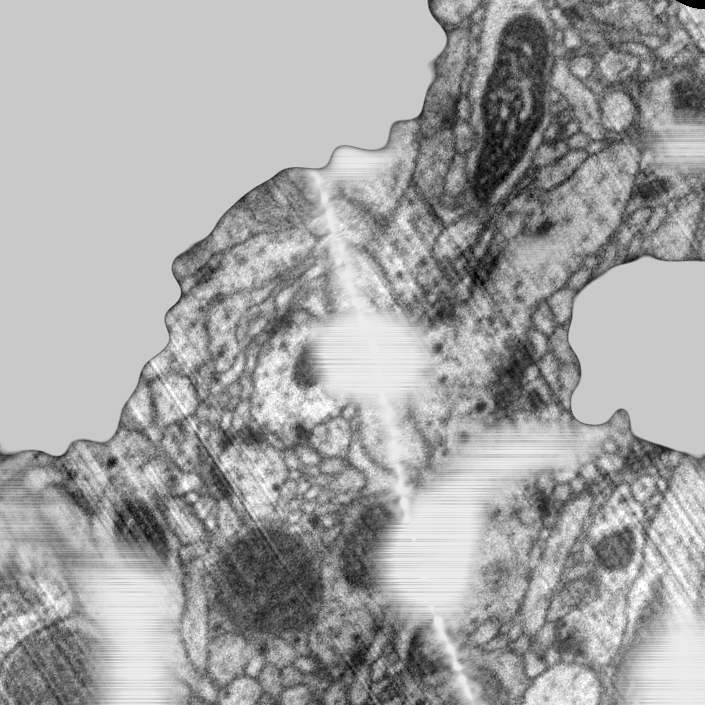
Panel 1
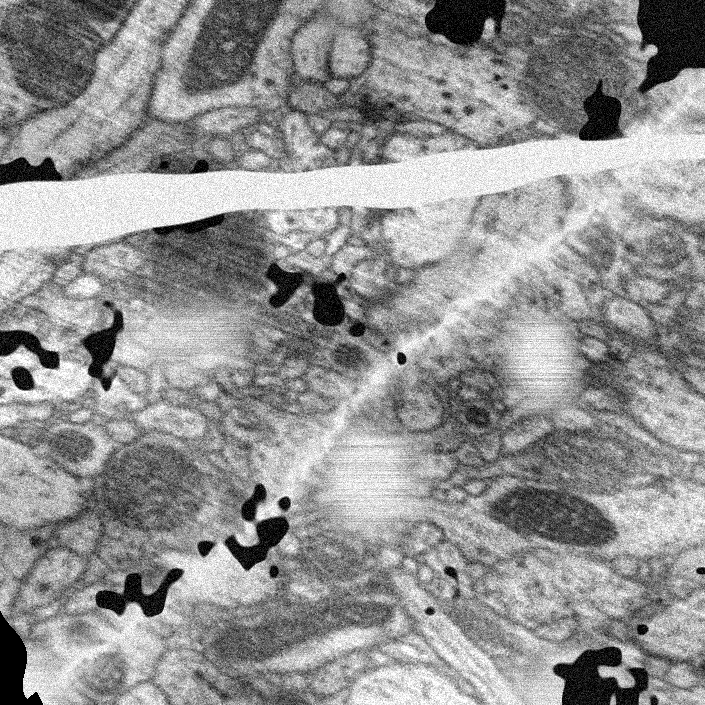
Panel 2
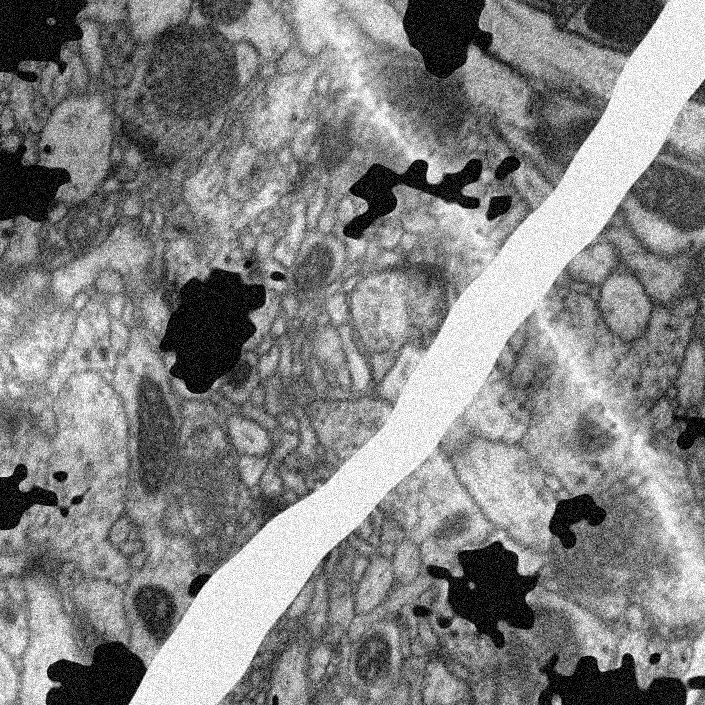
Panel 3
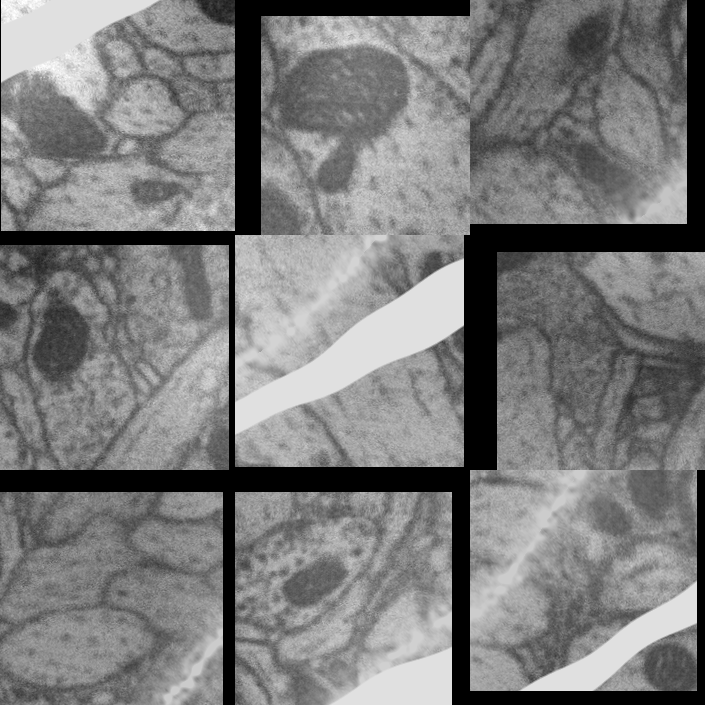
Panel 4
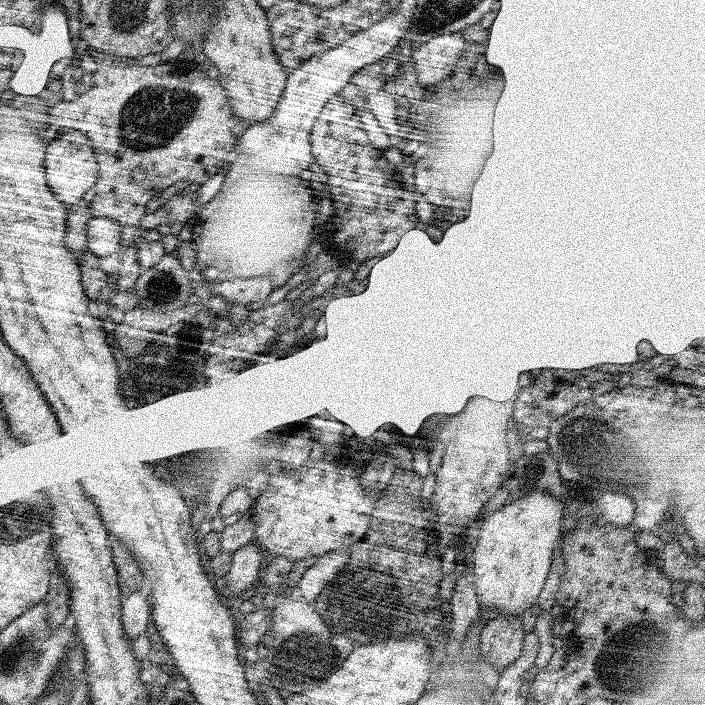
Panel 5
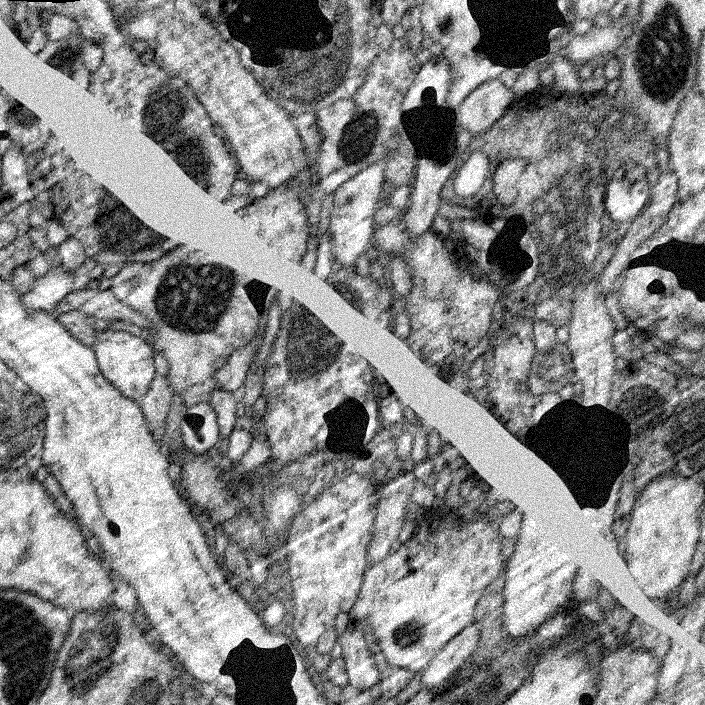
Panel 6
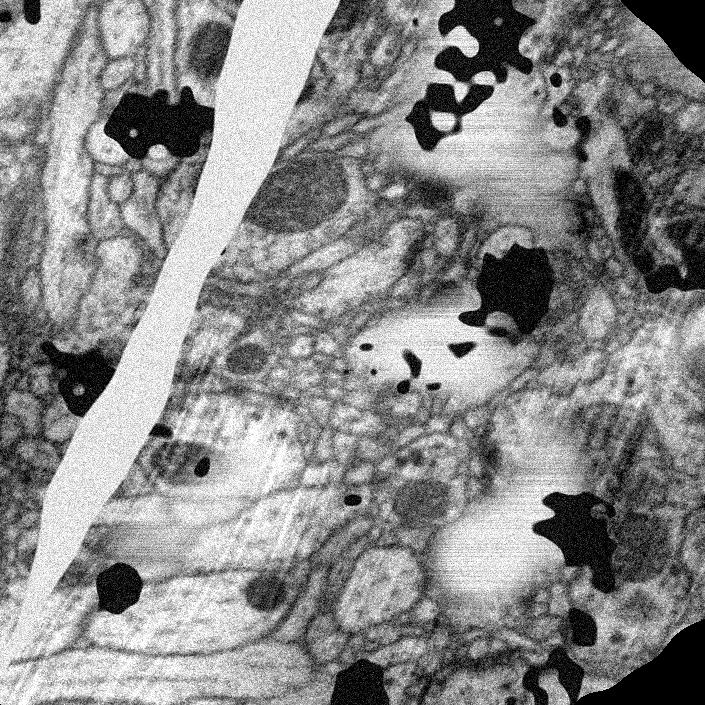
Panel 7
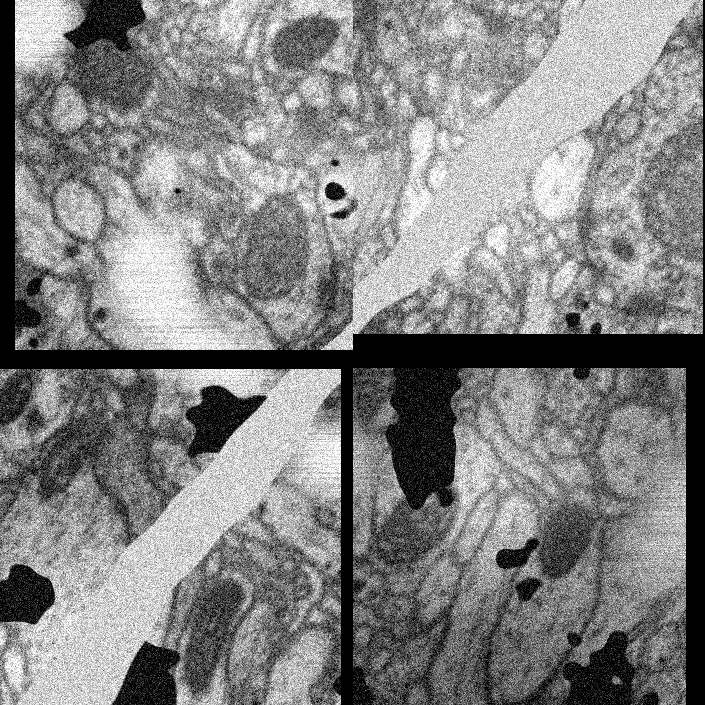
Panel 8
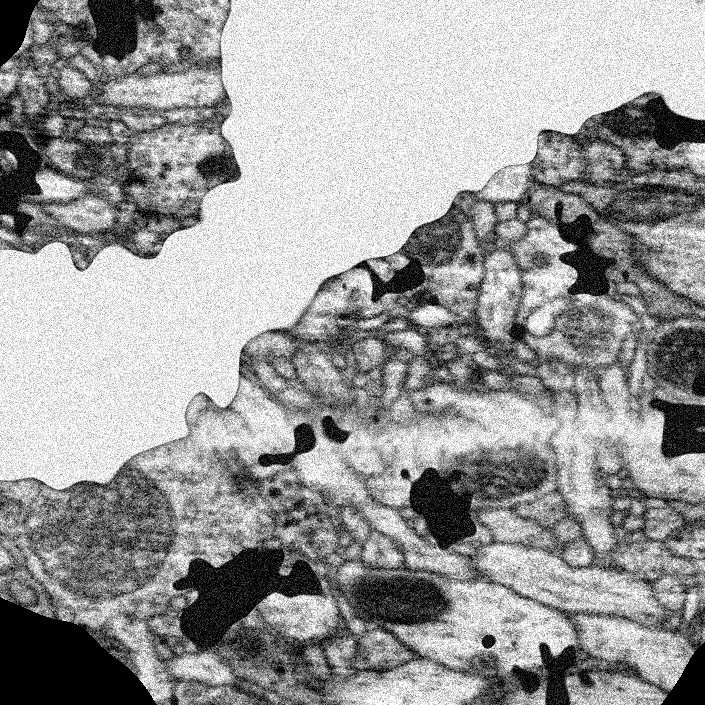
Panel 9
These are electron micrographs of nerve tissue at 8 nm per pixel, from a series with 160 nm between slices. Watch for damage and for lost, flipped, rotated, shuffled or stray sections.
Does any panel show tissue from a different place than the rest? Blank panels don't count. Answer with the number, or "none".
4

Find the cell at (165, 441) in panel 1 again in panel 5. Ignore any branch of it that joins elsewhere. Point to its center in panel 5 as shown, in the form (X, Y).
(154, 126)

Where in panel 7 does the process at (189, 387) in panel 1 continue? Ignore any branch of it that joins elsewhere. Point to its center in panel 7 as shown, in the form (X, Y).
(123, 21)

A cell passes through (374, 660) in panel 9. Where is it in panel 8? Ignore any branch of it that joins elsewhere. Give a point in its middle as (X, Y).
(623, 536)

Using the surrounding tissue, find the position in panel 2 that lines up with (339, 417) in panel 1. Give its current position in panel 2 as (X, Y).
(387, 264)

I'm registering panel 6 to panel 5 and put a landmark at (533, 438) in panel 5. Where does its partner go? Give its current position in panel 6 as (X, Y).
(647, 444)

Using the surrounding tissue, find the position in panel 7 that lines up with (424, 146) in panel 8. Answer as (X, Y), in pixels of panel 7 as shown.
(459, 285)

